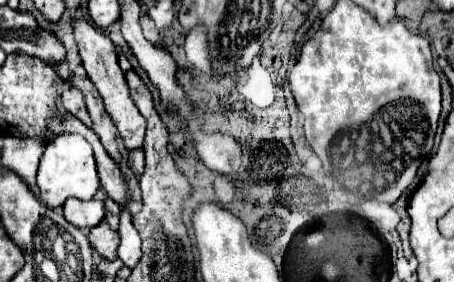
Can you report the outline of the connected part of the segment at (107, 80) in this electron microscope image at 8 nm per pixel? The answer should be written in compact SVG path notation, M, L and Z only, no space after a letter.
M77 19L75 21L75 41L79 45L79 55L83 59L83 67L89 75L89 79L95 83L97 91L101 93L103 97L103 103L105 103L105 109L107 113L111 115L113 123L117 125L117 131L125 143L125 147L129 151L133 149L143 149L143 137L145 137L145 117L139 115L135 103L131 101L129 97L129 87L127 87L127 81L125 81L125 75L117 63L117 53L115 53L115 45L113 41L103 35L97 27L93 27L91 23L87 23L85 19Z

